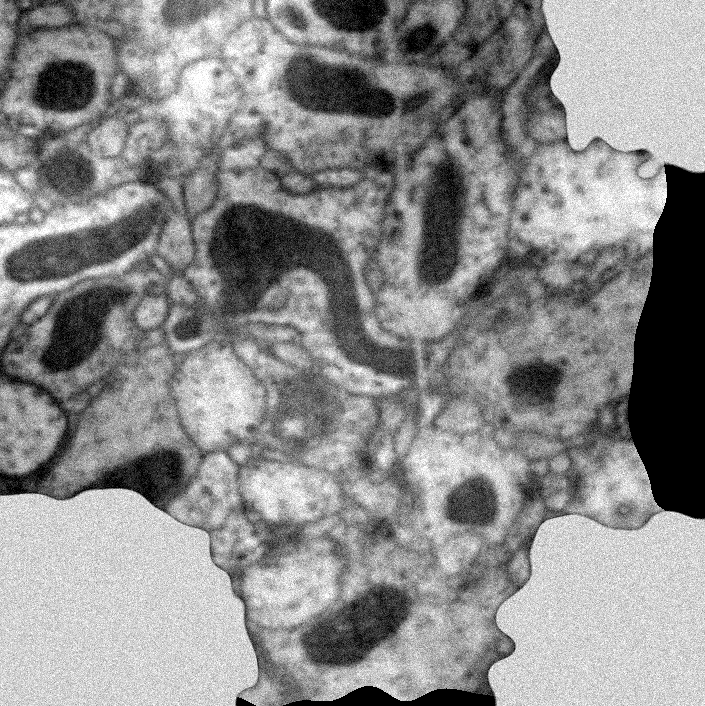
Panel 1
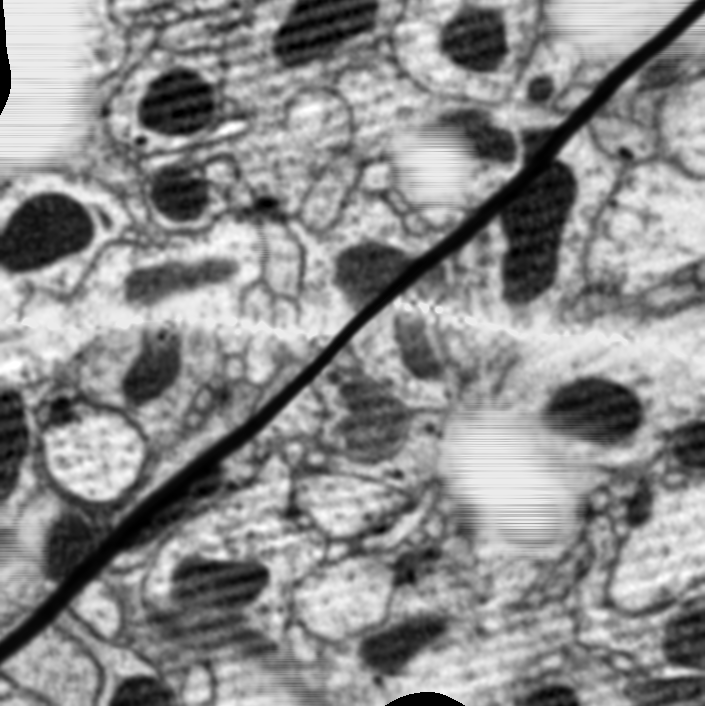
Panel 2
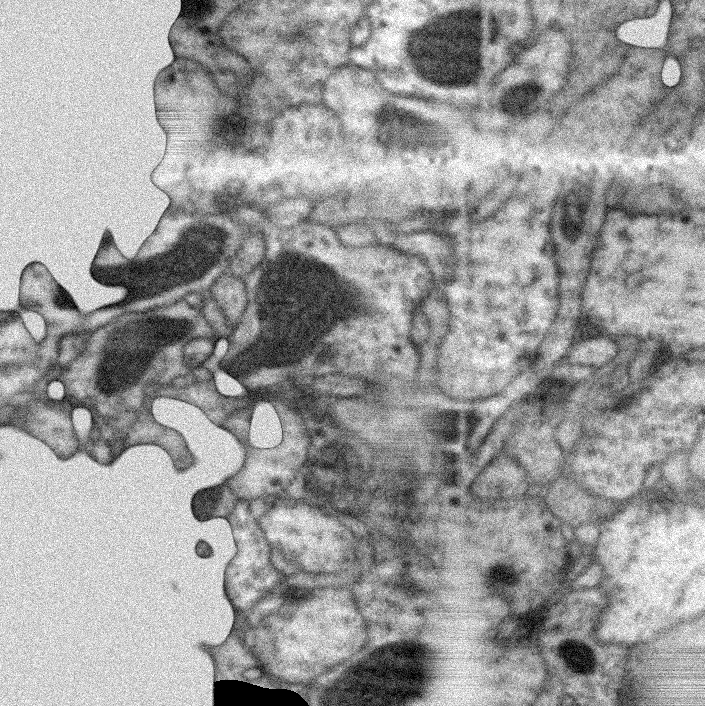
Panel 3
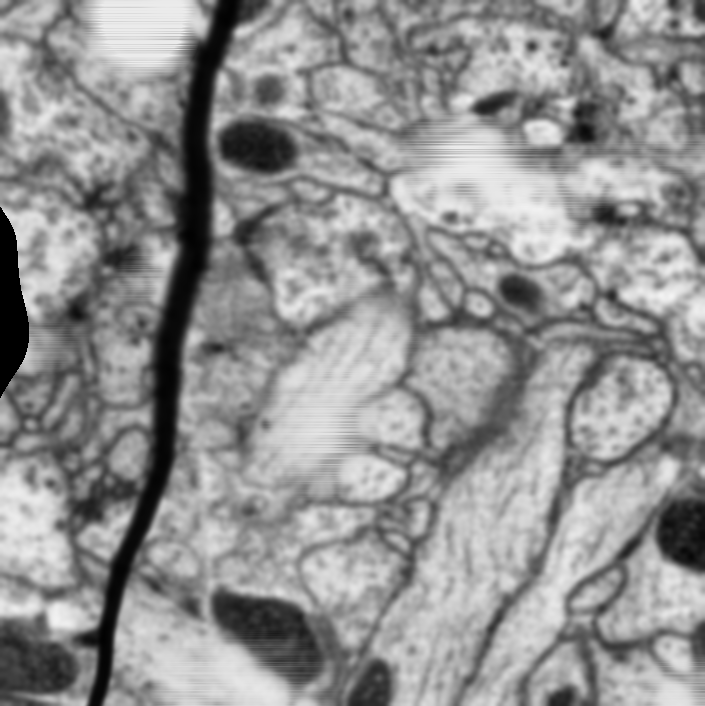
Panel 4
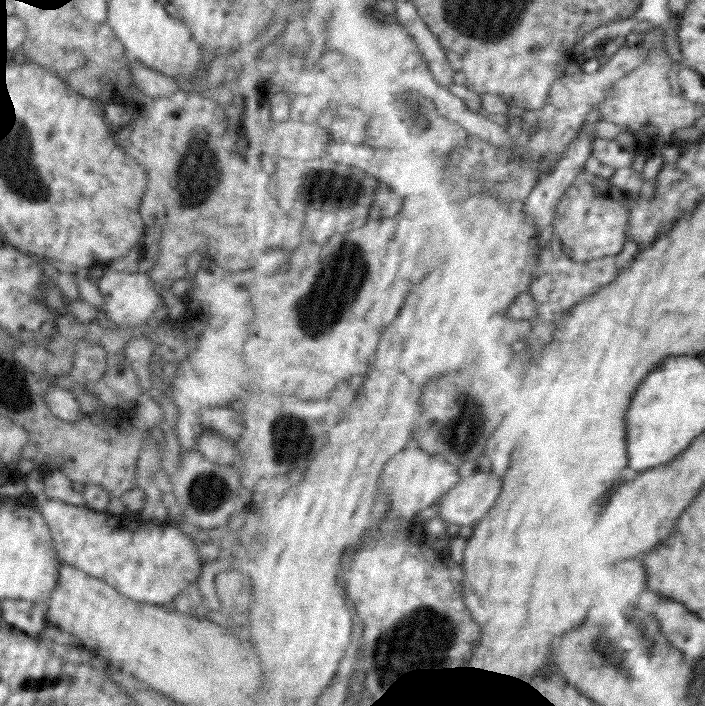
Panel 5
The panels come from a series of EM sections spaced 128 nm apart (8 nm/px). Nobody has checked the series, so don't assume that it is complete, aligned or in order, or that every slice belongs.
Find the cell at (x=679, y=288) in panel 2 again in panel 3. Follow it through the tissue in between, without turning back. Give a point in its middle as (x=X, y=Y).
(x=596, y=352)

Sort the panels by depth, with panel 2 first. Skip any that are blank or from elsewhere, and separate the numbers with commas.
2, 1, 3, 4, 5

